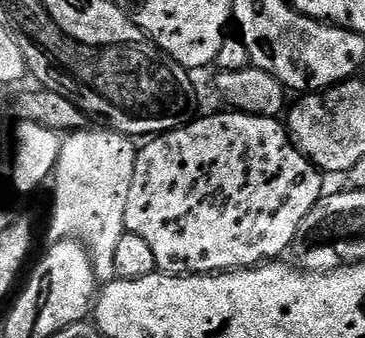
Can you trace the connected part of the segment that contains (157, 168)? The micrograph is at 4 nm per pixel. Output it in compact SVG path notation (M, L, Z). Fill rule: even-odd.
M223 109L220 115L207 115L204 119L192 118L176 131L165 131L146 140L138 148L133 169L133 185L129 185L129 202L125 205L126 234L143 238L153 252L156 268L165 275L209 275L220 271L241 271L248 267L258 267L264 261L275 261L291 242L299 239L301 221L309 217L309 209L323 198L324 176L314 167L291 140L291 133L278 118L270 119L264 115L247 115L244 111Z

